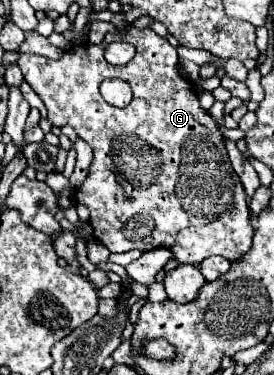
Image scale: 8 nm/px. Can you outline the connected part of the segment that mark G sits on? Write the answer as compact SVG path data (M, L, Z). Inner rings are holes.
M131 27L129 31L123 31L123 37L121 33L109 33L99 45L73 45L57 61L39 55L21 55L17 65L21 67L25 81L45 103L49 111L47 119L57 127L71 125L75 133L91 145L93 163L83 185L75 189L75 201L89 209L89 225L93 227L93 235L111 253L123 253L131 249L149 251L165 245L173 251L177 261L195 265L211 255L221 255L229 261L235 261L249 251L253 227L249 219L247 195L229 163L217 121L199 107L191 83L177 71L177 49L167 39L159 37L151 27ZM115 35L135 45L135 57L119 67L109 65L103 57L107 43L111 43ZM109 77L129 81L133 89L133 101L127 107L113 107L101 97L99 85ZM127 181L149 181L149 185L131 187Z

